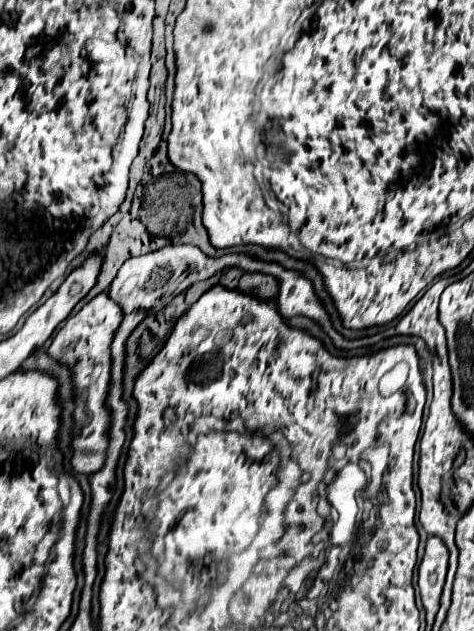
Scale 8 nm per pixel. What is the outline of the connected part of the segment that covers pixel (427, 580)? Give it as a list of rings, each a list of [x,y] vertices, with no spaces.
[[[428,538],[422,564],[418,568],[418,586],[422,604],[428,614],[436,612],[440,606],[440,594],[446,578],[446,546],[440,538]]]

